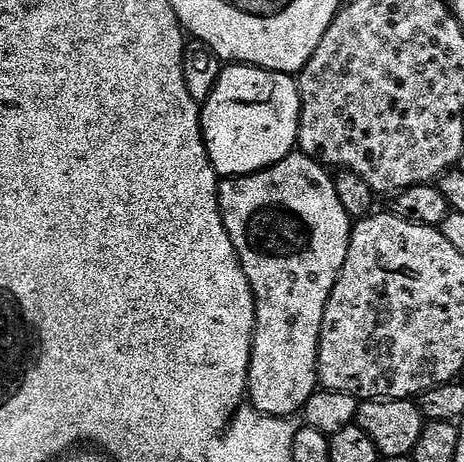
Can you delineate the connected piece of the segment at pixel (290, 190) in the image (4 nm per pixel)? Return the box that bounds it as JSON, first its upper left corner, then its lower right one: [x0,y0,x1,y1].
[218,153,353,417]

